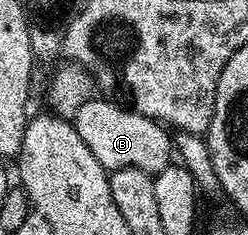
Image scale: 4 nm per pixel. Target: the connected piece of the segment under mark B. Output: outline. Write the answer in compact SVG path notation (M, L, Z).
M93 99L82 103L74 118L78 135L82 135L82 143L86 143L90 151L94 151L94 159L98 159L98 163L102 163L102 167L109 171L138 167L138 171L153 175L161 173L174 157L174 141L169 130L159 121L144 117L123 104L115 105L112 102L115 100L104 100L108 101Z

